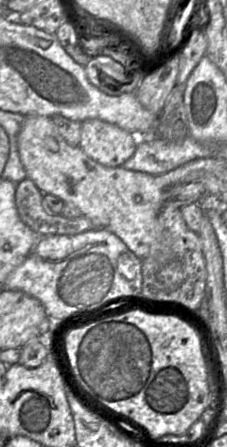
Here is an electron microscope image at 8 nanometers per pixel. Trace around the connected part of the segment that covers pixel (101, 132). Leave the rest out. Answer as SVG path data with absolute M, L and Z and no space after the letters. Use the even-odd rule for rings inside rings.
M100 119L81 124L81 149L94 161L106 167L121 167L136 151L136 135Z

